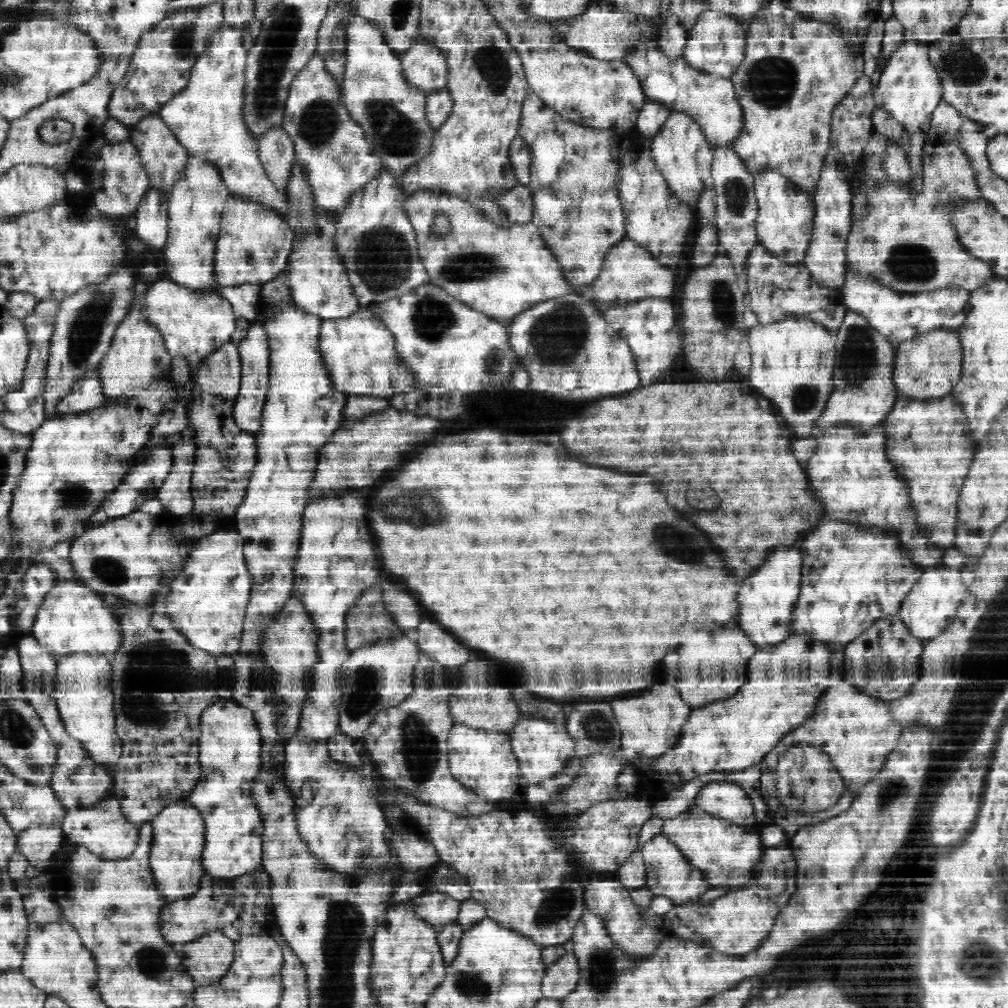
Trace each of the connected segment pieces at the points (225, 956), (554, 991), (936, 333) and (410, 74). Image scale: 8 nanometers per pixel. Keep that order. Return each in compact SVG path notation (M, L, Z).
M214 928L194 940L172 943L171 946L195 984L210 984L230 968L235 940Z
M572 939L567 940L562 947L565 951L564 956L546 967L543 976L541 993L546 998L566 997L568 992L576 988L579 979L579 968Z
M934 329L928 334L918 336L918 346L916 346L916 342L912 346L912 342L906 340L895 346L894 349L893 376L890 379L896 387L899 399L912 400L912 396L914 396L914 400L930 398L930 396L943 397L944 394L950 394L954 384L961 376L962 349L957 332L954 334L946 329Z
M421 40L399 53L400 68L408 85L428 96L446 87L446 61L438 49Z

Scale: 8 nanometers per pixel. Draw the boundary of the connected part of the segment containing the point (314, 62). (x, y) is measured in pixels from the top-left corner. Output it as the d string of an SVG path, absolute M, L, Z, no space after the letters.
M314 53L314 56L309 58L306 66L302 70L298 70L298 74L290 82L281 124L294 141L295 160L305 166L308 171L315 201L318 206L329 212L328 220L334 221L336 212L346 206L354 192L360 191L371 180L380 176L380 172L378 172L380 158L376 155L370 141L366 140L362 127L353 121L347 108L343 105L340 90L326 72L324 61L318 53Z

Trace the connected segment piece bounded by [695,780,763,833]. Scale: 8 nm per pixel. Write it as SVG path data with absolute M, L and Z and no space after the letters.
M708 782L696 794L695 803L714 817L729 820L732 824L760 833L763 826L754 817L754 804L736 782Z

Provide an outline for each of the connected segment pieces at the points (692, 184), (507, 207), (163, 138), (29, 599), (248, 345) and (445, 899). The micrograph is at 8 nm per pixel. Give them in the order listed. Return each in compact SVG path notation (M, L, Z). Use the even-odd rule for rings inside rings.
M671 111L658 134L651 139L651 155L656 168L663 174L668 188L682 202L698 200L711 187L711 164L713 148L708 142L703 128L686 113Z
M516 182L512 188L486 188L486 195L507 214L510 223L530 222L533 214L533 192L528 185Z
M159 114L150 115L131 126L129 138L137 145L141 161L149 176L151 188L168 194L169 190L172 190L182 178L185 168L189 164L192 156L188 149L178 140Z
M32 564L22 580L22 590L16 592L18 604L16 604L16 624L20 630L28 630L34 624L34 616L38 610L38 604L46 596L46 592L54 586L56 572L44 564Z
M252 324L246 338L238 345L242 361L242 382L235 397L233 417L242 430L256 432L270 388L270 343L265 327Z
M424 892L408 900L408 905L418 919L428 923L435 931L440 932L446 924L454 923L461 901L446 892Z

